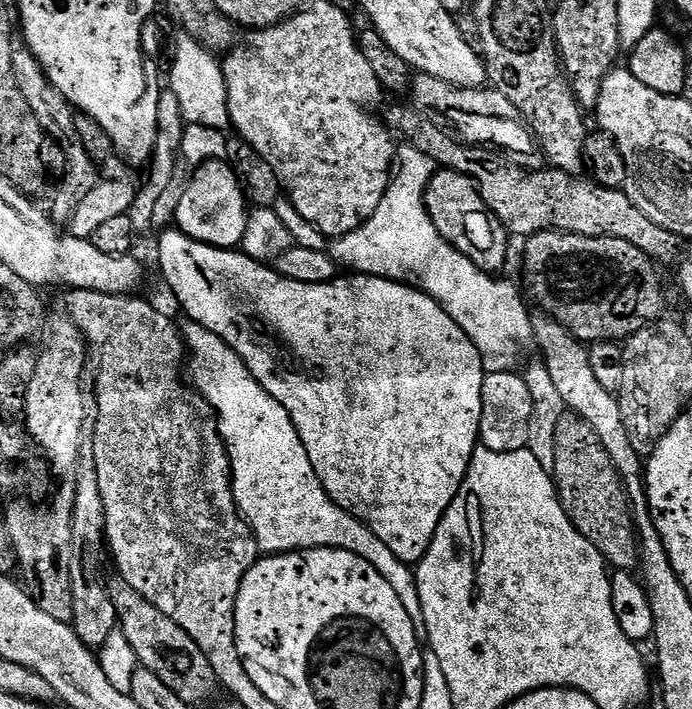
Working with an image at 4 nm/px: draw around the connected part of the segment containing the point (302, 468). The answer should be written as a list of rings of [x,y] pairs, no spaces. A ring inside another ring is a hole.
[[[185,323],[182,328],[182,335],[186,345],[186,352],[190,359],[187,361],[187,371],[192,371],[191,387],[203,396],[204,401],[209,404],[216,412],[216,420],[220,423],[220,436],[224,439],[224,444],[228,447],[228,461],[232,463],[232,493],[236,499],[236,506],[241,516],[248,521],[248,526],[252,530],[253,536],[256,538],[257,549],[264,554],[279,554],[282,552],[301,552],[303,548],[337,548],[338,550],[346,550],[350,554],[358,554],[358,558],[366,558],[366,562],[370,562],[370,566],[374,566],[374,570],[378,570],[378,574],[382,574],[382,578],[386,578],[386,582],[390,582],[390,586],[394,586],[394,594],[398,594],[406,614],[410,614],[410,623],[414,625],[414,638],[418,638],[421,646],[427,645],[428,631],[426,630],[426,618],[422,615],[422,598],[418,598],[418,586],[416,585],[416,573],[407,564],[403,564],[398,557],[390,551],[390,546],[386,546],[386,542],[382,542],[382,538],[378,538],[378,534],[374,534],[361,520],[355,520],[350,513],[342,510],[331,500],[326,494],[326,490],[322,486],[322,482],[318,478],[318,474],[314,474],[314,466],[310,466],[310,454],[306,454],[306,446],[302,446],[302,438],[298,438],[298,430],[294,426],[294,422],[290,418],[290,414],[286,414],[286,410],[276,399],[263,388],[254,378],[254,374],[250,374],[250,370],[246,366],[246,362],[242,362],[242,358],[233,348],[226,342],[222,342],[222,338],[218,338],[218,334],[214,334],[210,330],[206,330],[201,324]]]

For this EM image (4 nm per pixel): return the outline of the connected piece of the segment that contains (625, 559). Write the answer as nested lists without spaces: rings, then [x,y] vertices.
[[[568,414],[558,423],[554,435],[553,473],[556,492],[573,526],[604,555],[613,569],[635,569],[638,545],[632,503],[628,501],[614,462],[610,462],[610,454],[606,454],[606,446],[602,446],[598,434],[594,434],[590,422],[581,416]]]

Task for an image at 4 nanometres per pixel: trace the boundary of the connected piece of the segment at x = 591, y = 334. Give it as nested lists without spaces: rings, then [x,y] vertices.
[[[539,232],[533,236],[527,237],[523,241],[524,244],[524,280],[528,283],[527,295],[536,299],[536,304],[541,313],[545,316],[551,316],[553,320],[557,320],[566,330],[570,330],[570,334],[574,334],[576,339],[581,342],[624,342],[629,336],[635,334],[638,330],[642,330],[647,324],[653,324],[655,320],[661,319],[665,315],[664,312],[664,288],[660,285],[660,276],[657,265],[642,250],[638,250],[638,246],[634,246],[630,242],[626,242],[622,238],[610,238],[609,236],[579,236],[577,232]]]

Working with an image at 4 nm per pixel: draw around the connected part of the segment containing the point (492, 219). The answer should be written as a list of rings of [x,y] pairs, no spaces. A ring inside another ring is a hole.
[[[440,168],[424,191],[424,204],[443,240],[447,240],[462,255],[470,258],[470,262],[474,262],[483,272],[503,273],[500,271],[508,260],[510,233],[488,209],[478,186],[469,176],[455,172],[453,168]]]

